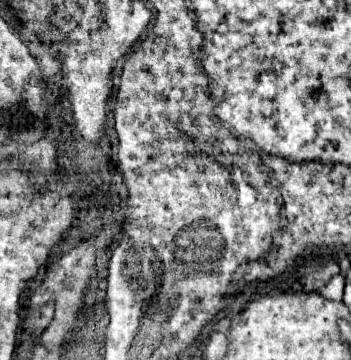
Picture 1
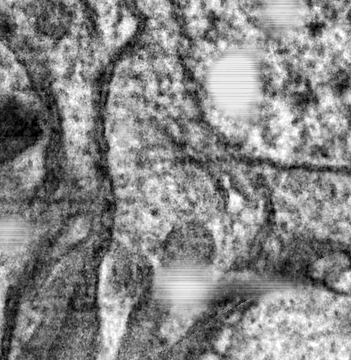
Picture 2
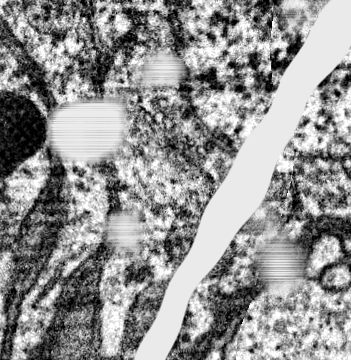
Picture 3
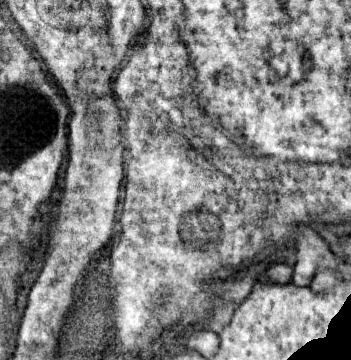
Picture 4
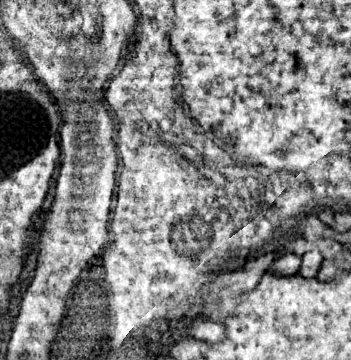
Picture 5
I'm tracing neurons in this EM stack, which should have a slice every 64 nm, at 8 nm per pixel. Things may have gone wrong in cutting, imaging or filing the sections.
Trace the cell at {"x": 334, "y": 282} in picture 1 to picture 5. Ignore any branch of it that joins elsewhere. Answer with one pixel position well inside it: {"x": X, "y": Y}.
{"x": 328, "y": 269}

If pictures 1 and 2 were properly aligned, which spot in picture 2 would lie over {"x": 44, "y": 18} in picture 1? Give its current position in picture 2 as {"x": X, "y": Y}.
{"x": 33, "y": 24}

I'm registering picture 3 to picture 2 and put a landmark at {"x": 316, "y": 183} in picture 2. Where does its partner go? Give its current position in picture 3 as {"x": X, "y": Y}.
{"x": 340, "y": 172}

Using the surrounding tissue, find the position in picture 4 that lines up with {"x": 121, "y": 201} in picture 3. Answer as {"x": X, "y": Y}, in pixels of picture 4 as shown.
{"x": 128, "y": 192}

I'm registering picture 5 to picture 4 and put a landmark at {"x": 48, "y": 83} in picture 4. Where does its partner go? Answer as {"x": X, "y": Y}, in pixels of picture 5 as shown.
{"x": 40, "y": 92}

